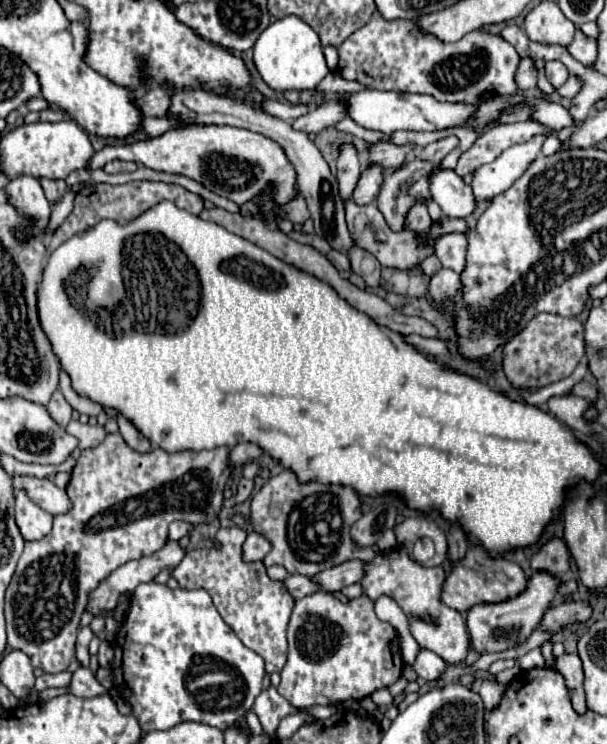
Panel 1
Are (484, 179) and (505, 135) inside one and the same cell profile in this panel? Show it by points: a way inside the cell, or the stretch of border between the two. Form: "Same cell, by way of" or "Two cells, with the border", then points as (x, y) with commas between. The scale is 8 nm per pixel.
Two cells, with the border (474, 174), (481, 165), (495, 161), (505, 149), (530, 141), (533, 137), (540, 134), (546, 136)

